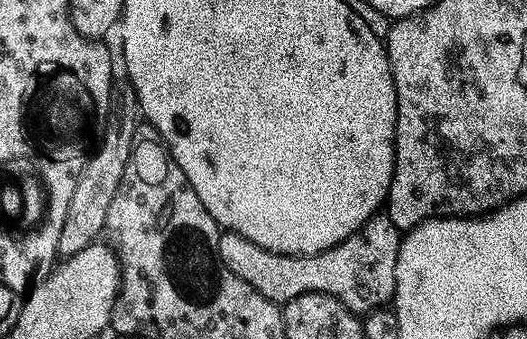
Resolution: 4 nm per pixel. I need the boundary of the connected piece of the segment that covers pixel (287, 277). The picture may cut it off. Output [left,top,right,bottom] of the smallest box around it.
[217,213,401,317]

